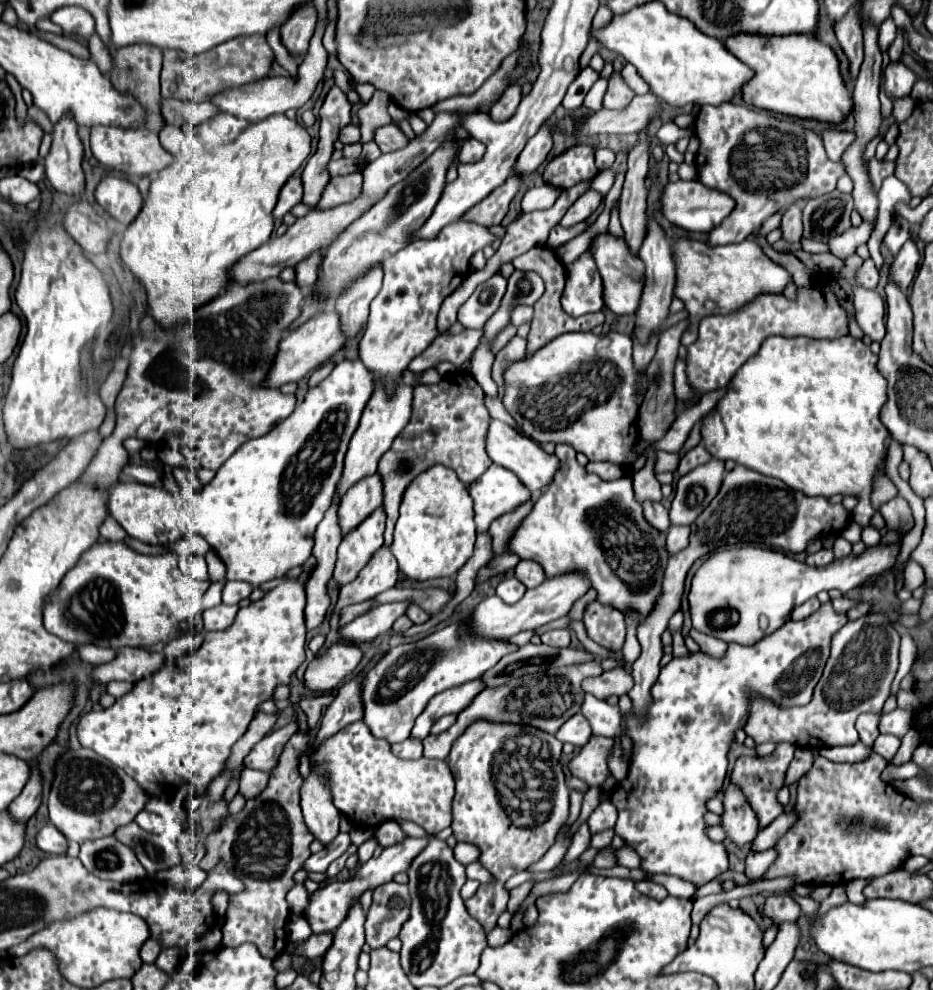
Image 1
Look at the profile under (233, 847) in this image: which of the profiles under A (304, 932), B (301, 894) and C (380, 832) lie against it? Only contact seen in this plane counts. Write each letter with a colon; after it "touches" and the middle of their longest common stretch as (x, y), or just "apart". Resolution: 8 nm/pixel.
A: touches (286, 928)
B: touches (286, 899)
C: apart

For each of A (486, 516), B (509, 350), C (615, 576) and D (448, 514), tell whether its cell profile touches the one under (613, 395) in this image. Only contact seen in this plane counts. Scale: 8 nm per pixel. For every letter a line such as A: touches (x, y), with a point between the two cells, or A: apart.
A: apart
B: touches (505, 368)
C: touches (568, 445)
D: apart

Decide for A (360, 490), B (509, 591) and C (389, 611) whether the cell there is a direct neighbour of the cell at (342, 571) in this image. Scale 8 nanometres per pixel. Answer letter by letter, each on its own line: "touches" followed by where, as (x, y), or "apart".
A: touches (363, 521)
B: apart
C: apart

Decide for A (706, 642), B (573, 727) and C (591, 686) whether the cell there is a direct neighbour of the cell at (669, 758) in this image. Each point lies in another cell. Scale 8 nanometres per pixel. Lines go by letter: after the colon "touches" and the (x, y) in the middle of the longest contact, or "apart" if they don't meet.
A: touches (715, 656)
B: touches (587, 721)
C: touches (594, 696)

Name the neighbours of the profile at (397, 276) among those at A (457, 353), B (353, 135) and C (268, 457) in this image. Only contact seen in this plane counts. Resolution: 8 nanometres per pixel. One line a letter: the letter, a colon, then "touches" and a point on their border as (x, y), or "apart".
A: touches (423, 350)
B: apart
C: touches (368, 370)

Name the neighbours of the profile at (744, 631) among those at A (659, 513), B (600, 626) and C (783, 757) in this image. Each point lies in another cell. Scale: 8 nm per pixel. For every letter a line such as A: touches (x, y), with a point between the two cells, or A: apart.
A: apart
B: apart
C: apart

